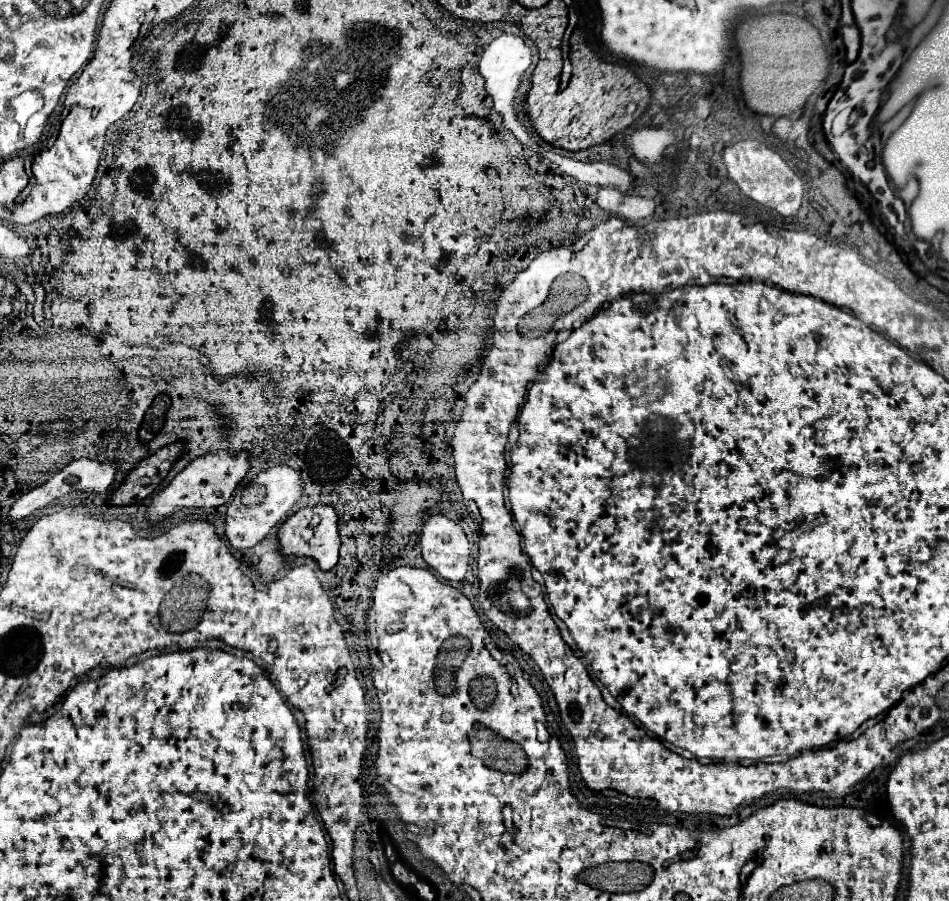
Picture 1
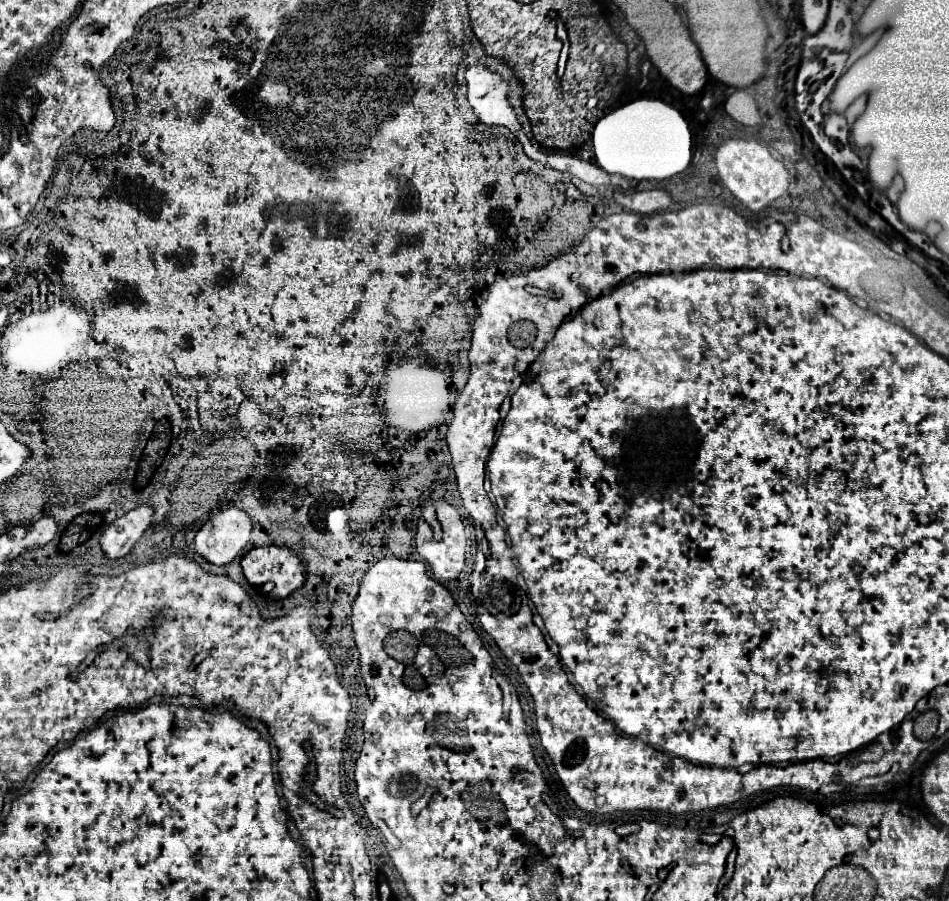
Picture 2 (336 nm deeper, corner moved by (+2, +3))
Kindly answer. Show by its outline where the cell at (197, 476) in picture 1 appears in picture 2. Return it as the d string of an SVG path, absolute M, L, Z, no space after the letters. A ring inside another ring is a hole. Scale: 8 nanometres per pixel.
M142 505L116 519L100 537L102 553L112 561L124 557L132 549L132 545L144 535L144 531L152 525L152 513L152 507Z

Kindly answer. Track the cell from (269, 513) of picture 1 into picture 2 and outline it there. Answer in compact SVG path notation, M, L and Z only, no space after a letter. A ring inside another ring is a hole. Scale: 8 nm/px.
M238 507L214 509L194 537L194 551L212 565L228 565L242 549L246 549L250 535L252 521L248 513Z

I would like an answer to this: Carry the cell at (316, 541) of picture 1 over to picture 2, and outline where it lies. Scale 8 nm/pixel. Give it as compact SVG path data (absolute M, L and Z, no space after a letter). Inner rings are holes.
M256 547L250 549L242 561L242 573L246 581L260 589L266 583L274 583L270 599L286 599L304 585L304 565L300 563L298 555L294 551L288 551L284 547Z

